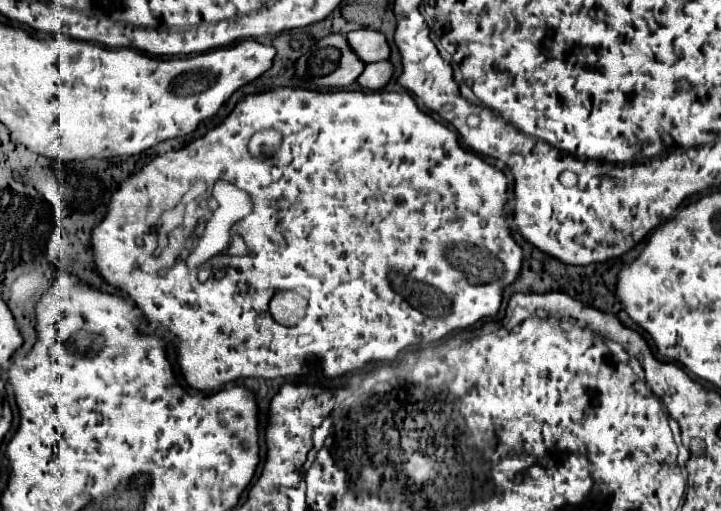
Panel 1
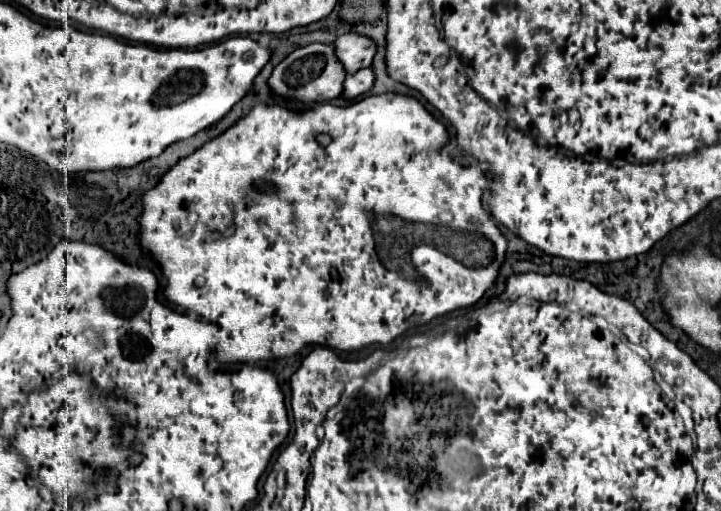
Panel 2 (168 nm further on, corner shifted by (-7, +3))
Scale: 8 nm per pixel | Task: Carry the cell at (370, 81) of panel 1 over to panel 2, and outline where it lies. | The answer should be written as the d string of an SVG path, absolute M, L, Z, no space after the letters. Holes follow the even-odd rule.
M371 68L367 70L359 70L359 74L351 74L345 78L343 82L343 92L341 92L341 98L345 100L353 100L365 92L371 90L373 86L373 80L375 80L375 74Z

